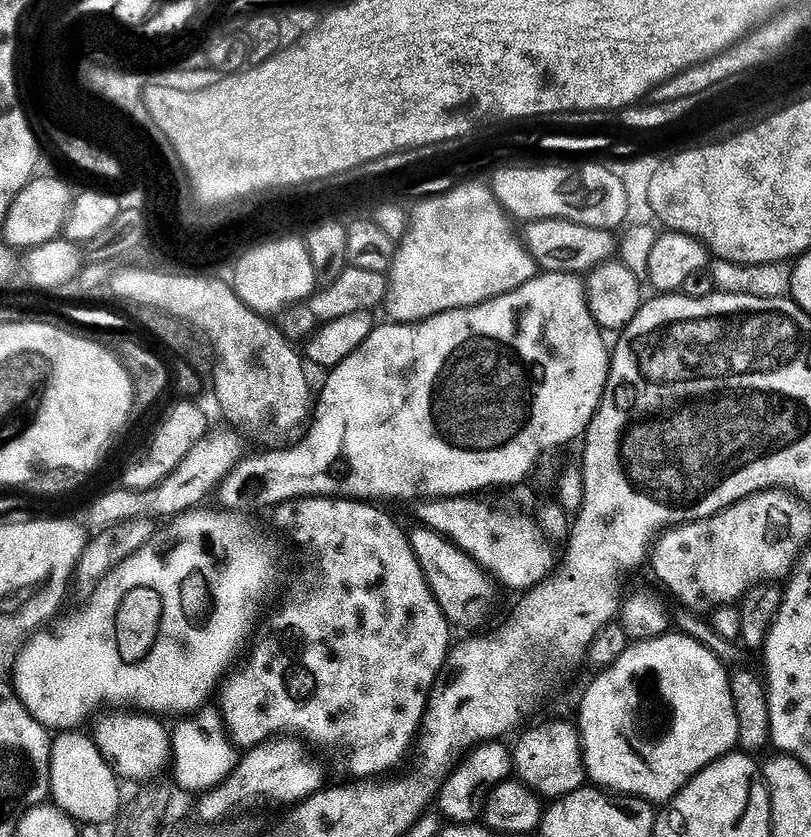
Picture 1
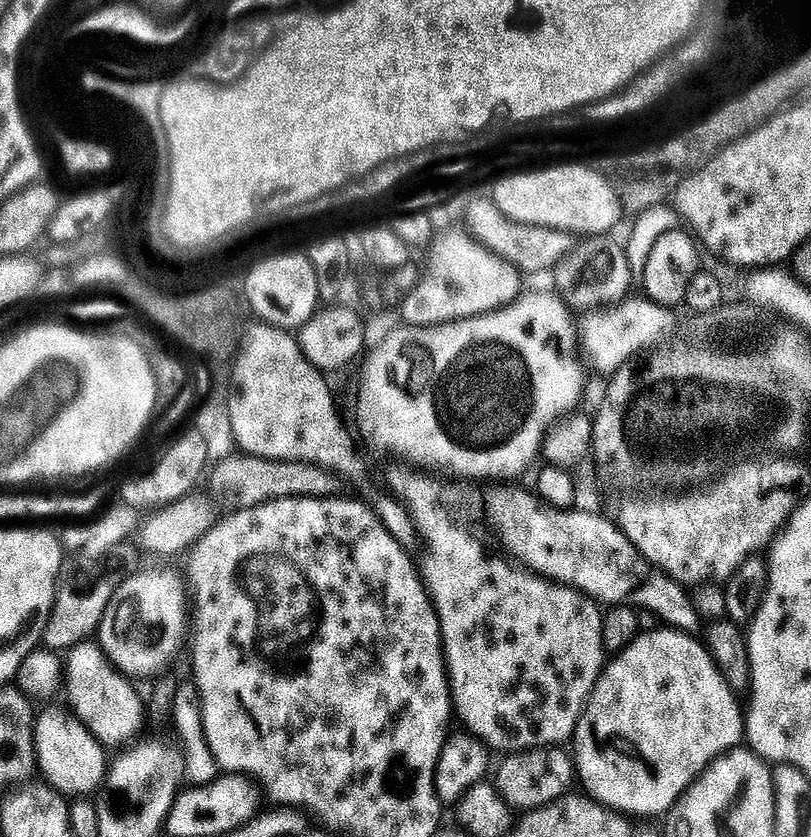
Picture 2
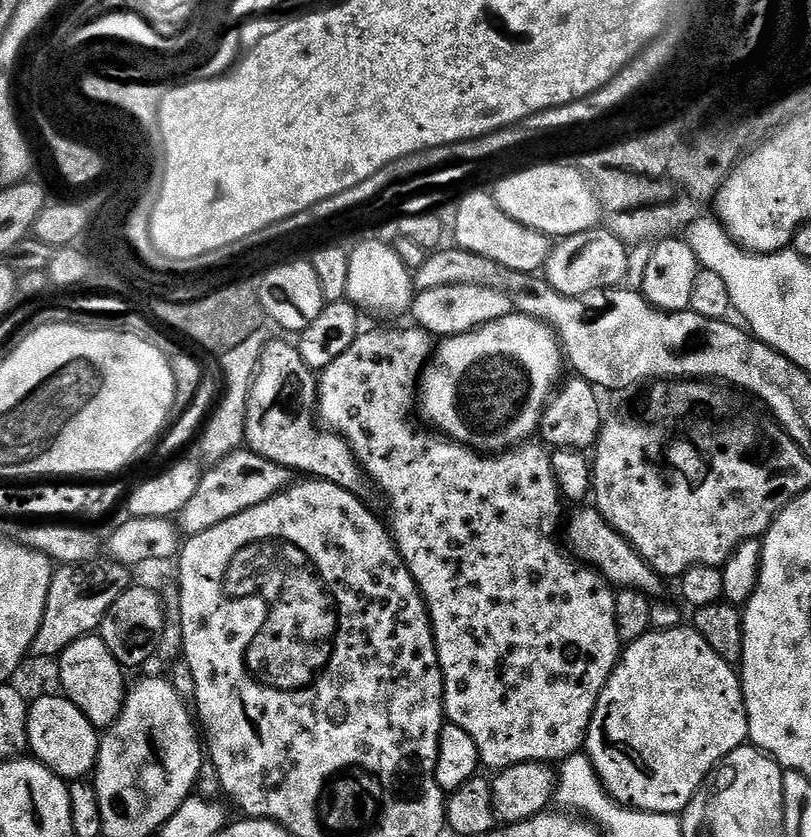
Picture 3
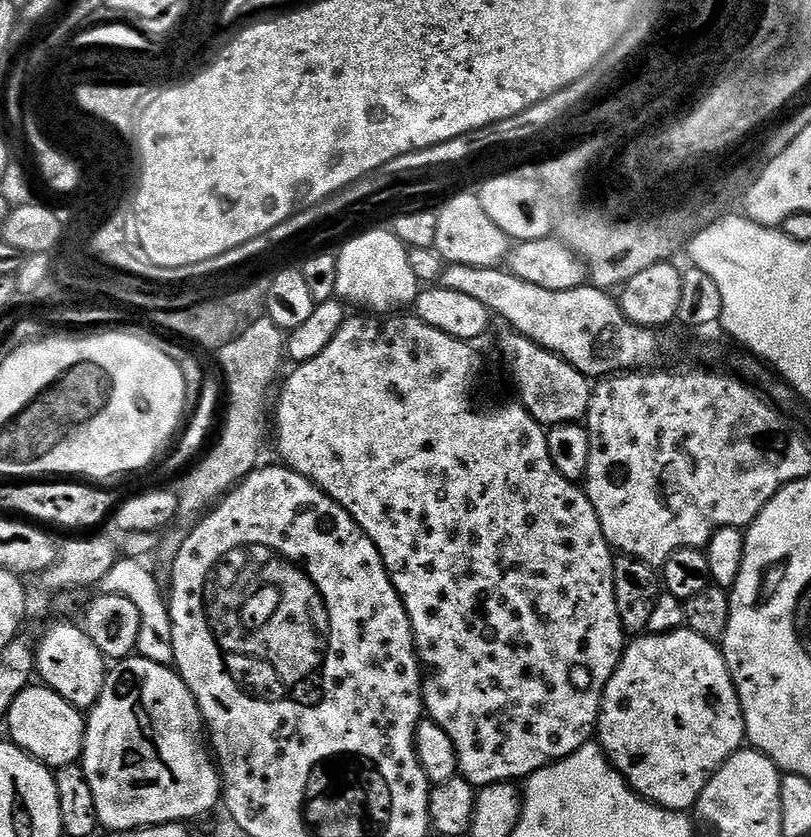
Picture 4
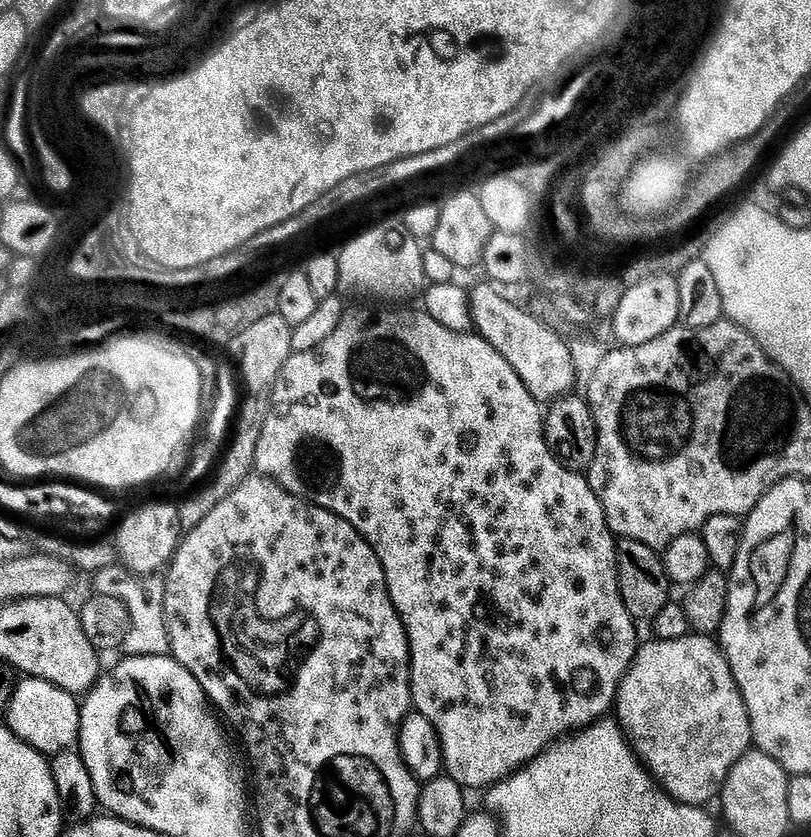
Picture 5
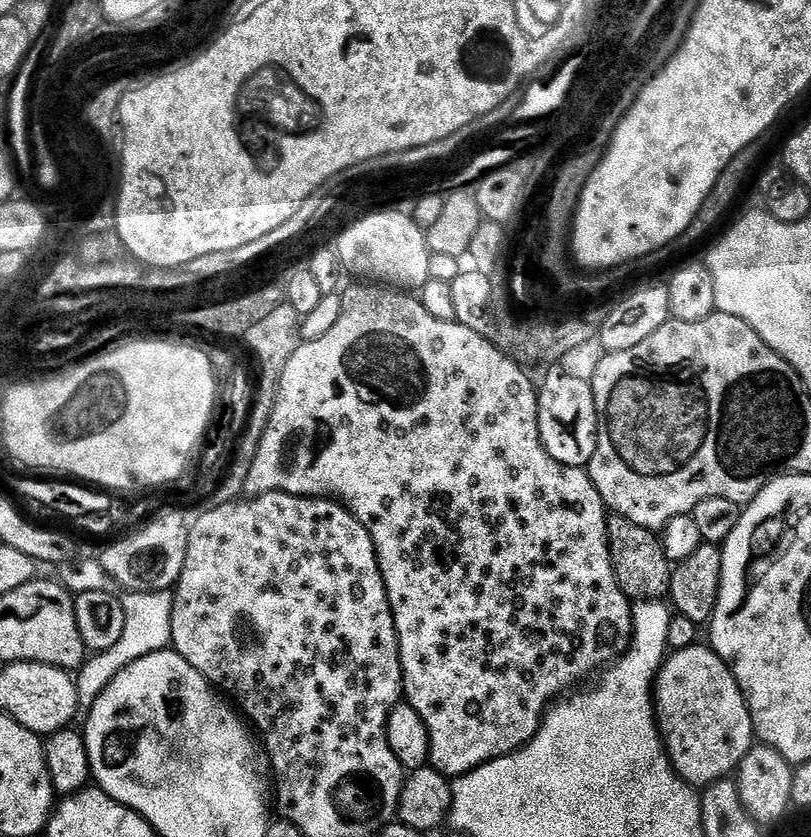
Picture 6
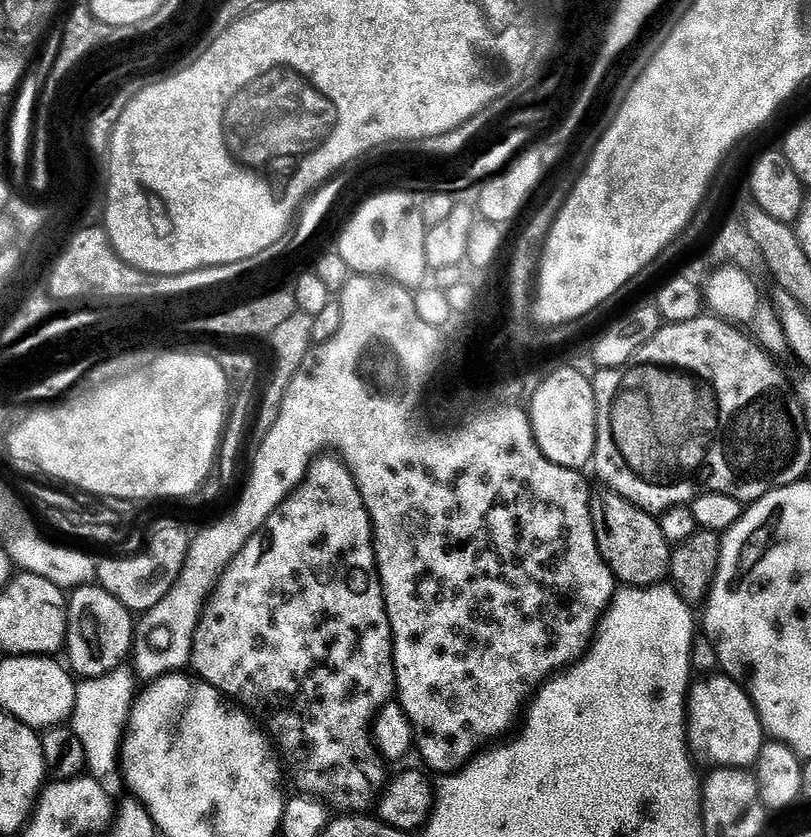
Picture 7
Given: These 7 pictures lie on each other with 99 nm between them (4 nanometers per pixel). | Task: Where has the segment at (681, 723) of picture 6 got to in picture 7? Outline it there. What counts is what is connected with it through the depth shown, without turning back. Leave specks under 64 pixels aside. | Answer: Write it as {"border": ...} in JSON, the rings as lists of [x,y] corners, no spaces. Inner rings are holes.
{"border":[[[727,674],[719,675],[712,676],[709,680],[698,681],[699,679],[697,679],[691,685],[686,713],[688,743],[691,751],[697,757],[705,756],[709,760],[709,765],[722,768],[751,769],[759,757],[759,752],[766,743],[764,723],[760,720],[760,715],[756,713],[756,708],[752,704],[752,698],[748,695],[747,687],[743,683],[733,680]]]}

